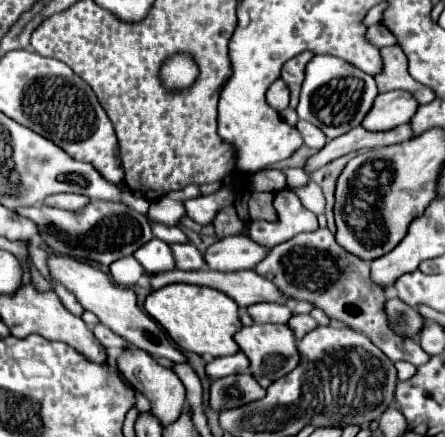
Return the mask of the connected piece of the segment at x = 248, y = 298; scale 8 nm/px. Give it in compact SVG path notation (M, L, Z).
M171 270L167 274L155 274L151 276L153 290L163 288L173 282L187 282L187 284L199 284L215 288L229 298L233 298L239 306L253 306L259 302L275 302L275 304L291 304L289 298L283 298L279 290L275 290L273 282L267 282L267 278L259 278L253 270L241 270L241 272L213 272L213 270L197 270L197 272L183 272L183 270Z

